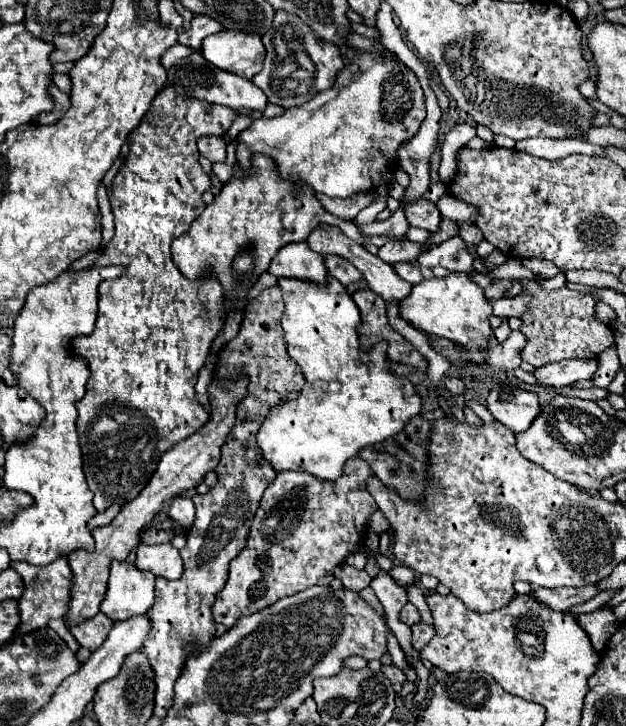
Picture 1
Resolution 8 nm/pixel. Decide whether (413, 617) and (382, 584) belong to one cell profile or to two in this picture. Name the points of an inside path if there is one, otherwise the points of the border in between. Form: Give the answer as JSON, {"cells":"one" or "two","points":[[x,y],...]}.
{"cells":"two","points":[[409,602],[401,609],[401,612],[399,613],[399,619],[400,622],[404,623],[404,626],[409,626],[410,628],[412,628]]}

